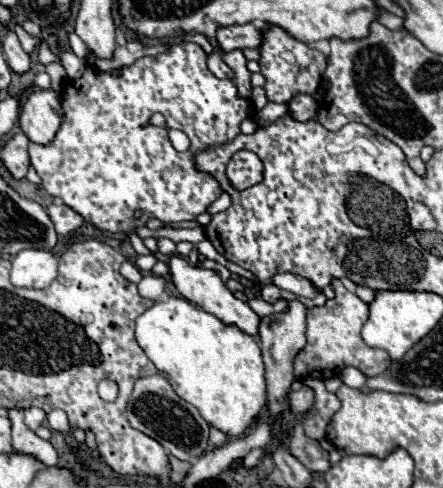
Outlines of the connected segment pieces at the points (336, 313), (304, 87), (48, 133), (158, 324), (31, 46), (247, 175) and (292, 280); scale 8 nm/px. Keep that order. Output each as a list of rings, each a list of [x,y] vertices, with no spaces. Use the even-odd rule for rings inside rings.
[[[333,280],[335,298],[327,300],[323,308],[307,312],[307,352],[299,352],[295,358],[295,376],[299,380],[319,378],[327,380],[339,376],[345,366],[355,366],[365,376],[377,376],[385,372],[391,364],[391,358],[385,350],[369,348],[361,340],[361,328],[369,318],[369,306],[353,292],[349,292],[341,280]]]
[[[267,26],[263,30],[263,44],[261,44],[261,74],[265,76],[265,92],[271,102],[289,102],[297,94],[315,94],[323,74],[325,74],[325,64],[327,58],[317,52],[307,48],[303,42],[291,38],[283,28],[277,26]]]
[[[33,90],[19,114],[21,130],[35,144],[49,144],[61,128],[61,96],[53,90]]]
[[[171,296],[169,300],[155,302],[137,318],[135,336],[139,346],[145,350],[147,358],[169,380],[173,390],[183,400],[193,404],[199,410],[199,414],[223,434],[239,438],[265,408],[265,364],[257,340],[235,326],[223,324],[213,314],[201,310],[189,300]]]
[[[15,24],[13,26],[13,30],[17,32],[17,36],[19,36],[19,40],[21,40],[21,46],[23,46],[23,50],[27,52],[27,54],[33,54],[35,50],[37,50],[37,46],[39,46],[39,38],[33,38],[33,36],[29,36],[19,24]]]
[[[241,150],[229,160],[227,178],[237,190],[251,188],[263,180],[263,164],[259,156],[252,151]]]
[[[277,274],[277,276],[273,278],[273,282],[275,282],[279,288],[289,290],[289,292],[301,296],[301,278],[299,278],[299,276],[293,276],[293,274]]]

